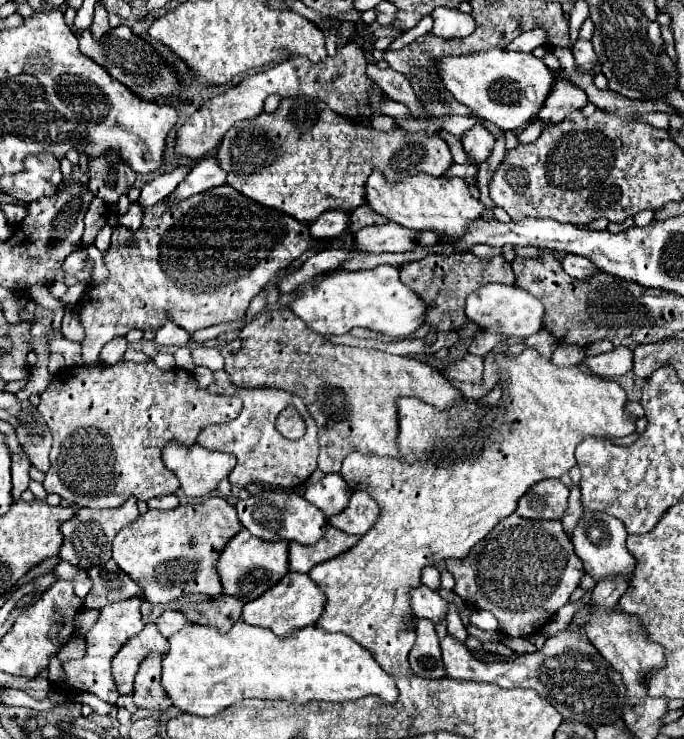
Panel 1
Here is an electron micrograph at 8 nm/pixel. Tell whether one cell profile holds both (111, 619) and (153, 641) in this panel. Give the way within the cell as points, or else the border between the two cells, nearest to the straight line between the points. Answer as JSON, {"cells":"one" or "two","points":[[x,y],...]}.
{"cells":"two","points":[[119,696],[116,682],[111,674],[112,659],[122,648],[122,645],[128,639],[138,635],[145,625]]}

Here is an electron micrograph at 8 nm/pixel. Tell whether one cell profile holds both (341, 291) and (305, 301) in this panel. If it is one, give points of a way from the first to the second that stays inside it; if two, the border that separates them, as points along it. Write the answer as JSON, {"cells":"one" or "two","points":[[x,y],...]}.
{"cells":"one","points":[[323,306]]}

